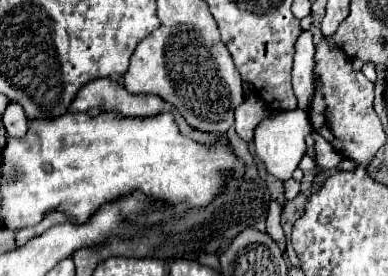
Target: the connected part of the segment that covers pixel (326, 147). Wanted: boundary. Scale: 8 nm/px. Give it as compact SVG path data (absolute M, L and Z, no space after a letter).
M313 133L313 139L315 139L315 161L321 169L337 169L337 165L343 161L341 153L337 153L333 149L331 143L327 143L319 133Z

